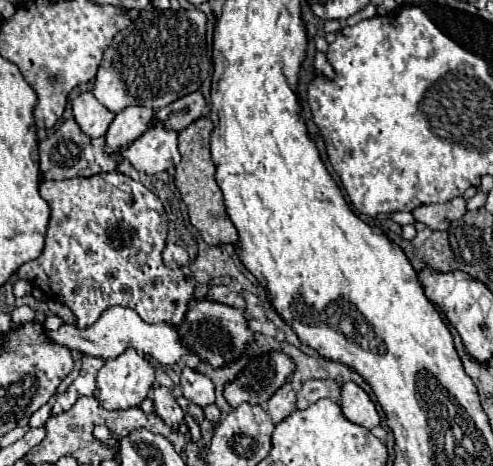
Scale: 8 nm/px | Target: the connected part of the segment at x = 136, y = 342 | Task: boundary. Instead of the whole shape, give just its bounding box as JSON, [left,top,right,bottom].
[46,307,190,365]

